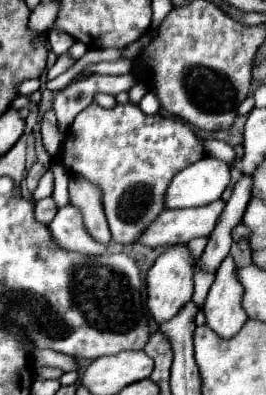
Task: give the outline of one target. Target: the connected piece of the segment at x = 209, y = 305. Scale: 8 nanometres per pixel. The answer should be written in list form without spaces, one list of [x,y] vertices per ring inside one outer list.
[[[228,255],[216,271],[216,279],[210,287],[210,293],[204,301],[204,315],[206,325],[222,339],[234,337],[248,321],[240,299],[242,299],[242,285],[234,275],[236,267],[232,255]]]

